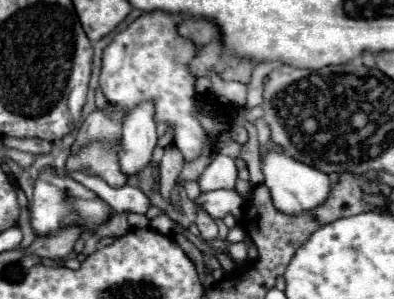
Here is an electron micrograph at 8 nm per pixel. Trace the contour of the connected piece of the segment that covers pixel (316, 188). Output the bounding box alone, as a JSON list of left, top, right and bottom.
[262,150,330,214]

